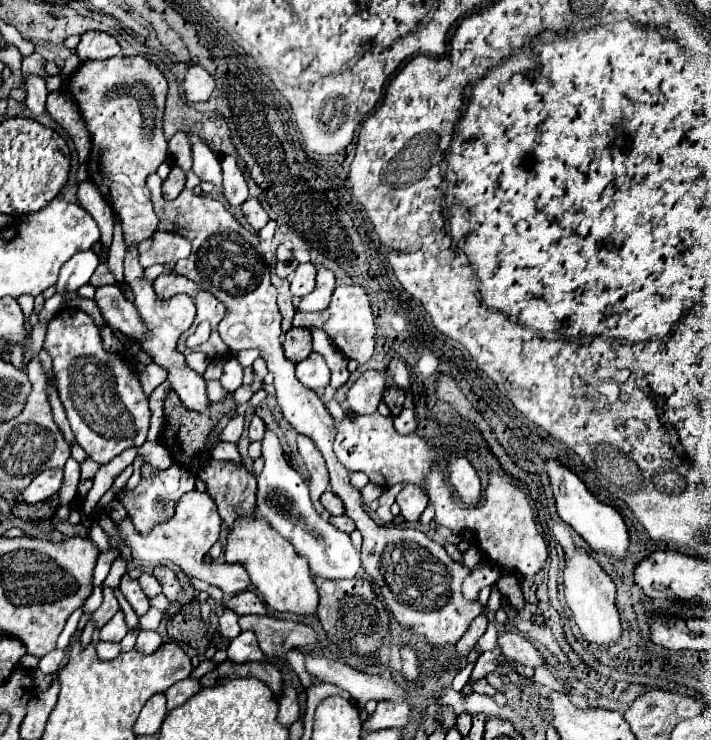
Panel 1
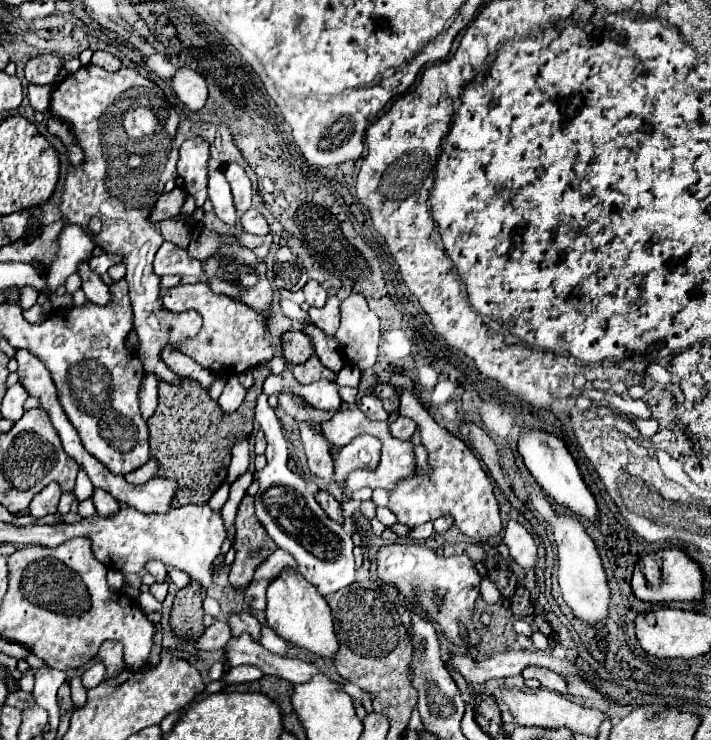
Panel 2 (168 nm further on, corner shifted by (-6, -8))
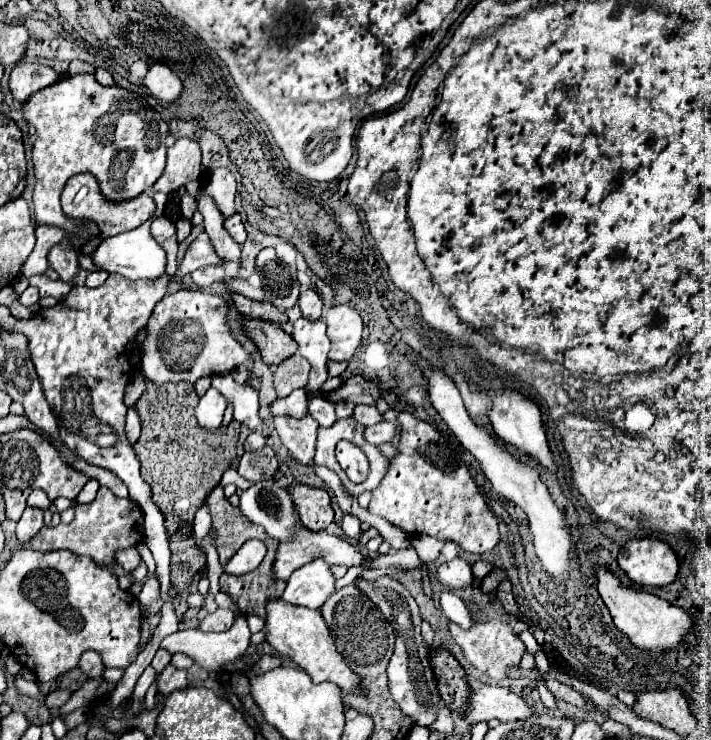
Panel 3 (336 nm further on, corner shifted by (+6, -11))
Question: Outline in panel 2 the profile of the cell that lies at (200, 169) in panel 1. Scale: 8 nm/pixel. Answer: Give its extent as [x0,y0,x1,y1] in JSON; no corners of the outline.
[208,171,238,225]

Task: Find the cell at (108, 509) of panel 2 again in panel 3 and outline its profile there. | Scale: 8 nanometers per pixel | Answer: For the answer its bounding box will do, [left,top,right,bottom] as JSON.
[76,478,100,504]

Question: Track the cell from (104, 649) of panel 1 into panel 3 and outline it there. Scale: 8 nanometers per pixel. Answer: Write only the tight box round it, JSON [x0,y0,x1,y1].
[44,690,72,708]

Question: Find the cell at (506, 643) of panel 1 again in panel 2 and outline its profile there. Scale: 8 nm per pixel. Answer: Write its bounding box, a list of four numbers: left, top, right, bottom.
[522,667,568,695]

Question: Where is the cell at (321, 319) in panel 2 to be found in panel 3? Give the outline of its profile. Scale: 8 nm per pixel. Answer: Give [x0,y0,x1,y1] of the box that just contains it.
[292,318,330,394]

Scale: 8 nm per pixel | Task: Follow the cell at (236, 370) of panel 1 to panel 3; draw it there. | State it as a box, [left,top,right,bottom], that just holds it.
[196,388,226,430]

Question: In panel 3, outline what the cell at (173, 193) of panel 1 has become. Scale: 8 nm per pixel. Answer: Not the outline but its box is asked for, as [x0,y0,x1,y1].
[62,174,156,238]

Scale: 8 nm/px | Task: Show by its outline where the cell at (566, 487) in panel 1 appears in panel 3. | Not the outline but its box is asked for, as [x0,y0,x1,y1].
[490,390,556,472]

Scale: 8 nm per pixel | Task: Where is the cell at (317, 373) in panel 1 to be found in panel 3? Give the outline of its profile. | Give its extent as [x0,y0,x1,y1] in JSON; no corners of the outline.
[274,354,310,398]

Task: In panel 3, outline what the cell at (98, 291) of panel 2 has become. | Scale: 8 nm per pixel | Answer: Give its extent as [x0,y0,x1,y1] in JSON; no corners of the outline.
[48,244,80,284]

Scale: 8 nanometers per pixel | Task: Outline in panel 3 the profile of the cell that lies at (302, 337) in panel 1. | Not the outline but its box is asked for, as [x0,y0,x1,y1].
[244,320,298,364]

